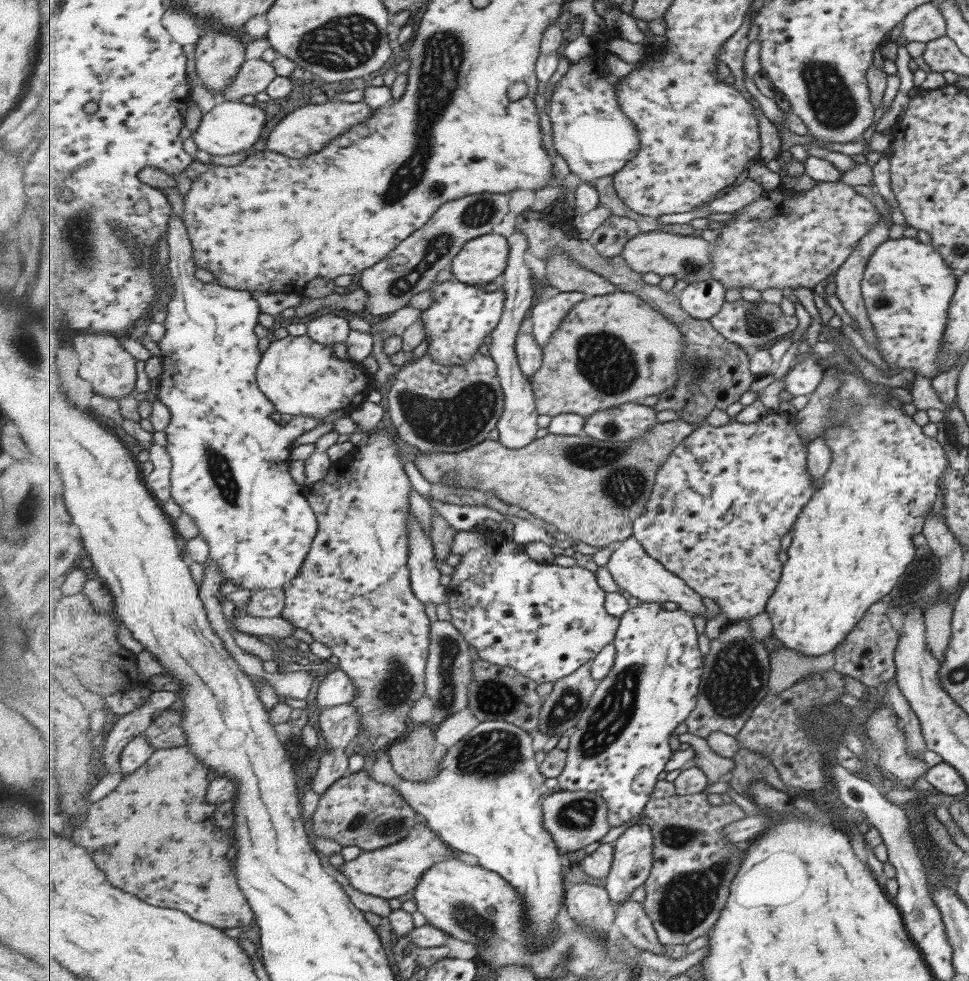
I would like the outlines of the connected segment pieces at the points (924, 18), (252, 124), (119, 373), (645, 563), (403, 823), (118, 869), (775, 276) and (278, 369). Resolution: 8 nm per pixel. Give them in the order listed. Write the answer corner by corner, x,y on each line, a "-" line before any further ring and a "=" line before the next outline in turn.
931,2
912,9
900,23
902,29
899,36
907,42
926,43
946,36
945,20
=
225,101
217,103
202,118
197,132
191,134
199,149
213,156
229,156
241,150
251,150
259,142
259,134
267,129
267,114
257,105
245,104
241,101
=
88,332
85,335
73,336
71,343
79,354
79,377
87,380
97,395
117,400
133,395
135,384
137,384
139,362
124,347
123,340
119,341
109,333
=
634,536
615,546
606,567
611,571
615,582
627,595
638,598
642,602
658,602
659,604
675,602
679,609
691,613
692,616
706,615
709,612
707,606
703,604
703,597
694,588
691,588
686,580
667,570
664,564
651,556
=
367,769
361,772
340,778
332,784
328,791
320,797
321,802
312,816
312,830
314,835
347,846
359,846
362,851
375,851
385,848
401,840
405,840
417,823
420,823
420,814
404,799
404,796
387,784
375,782
367,773
=
187,745
157,749
138,771
123,775
111,793
90,806
86,822
66,831
75,844
87,848
99,868
123,892
133,892
155,907
179,909
215,928
249,926
256,920
255,913
239,886
234,860
227,860
227,852
235,845
235,834
231,829
219,830
214,825
219,804
209,804
206,799
213,777
213,772
=
816,181
815,185
803,192
792,189
766,190
765,194
753,204
738,211
737,216
719,229
717,241
713,242
714,278
719,279
726,288
745,286
760,292
765,288
797,288
803,286
813,290
817,282
834,275
847,255
857,247
858,240
870,230
872,224
881,217
869,199
853,191
853,186
837,182
=
291,334
270,343
262,354
257,371
259,389
273,402
279,413
317,419
343,411
348,415
370,394
371,374
363,364
341,360
332,346
313,340
308,334

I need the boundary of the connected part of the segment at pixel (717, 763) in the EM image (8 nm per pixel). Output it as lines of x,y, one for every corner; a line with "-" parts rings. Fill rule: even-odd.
690,732
687,734
678,734
676,737
679,742
687,743
693,748
696,753
694,766
701,768
707,774
707,778
709,778
709,784
707,785
711,785
730,774
732,768
735,766
733,759
719,756
713,752
704,738
695,736

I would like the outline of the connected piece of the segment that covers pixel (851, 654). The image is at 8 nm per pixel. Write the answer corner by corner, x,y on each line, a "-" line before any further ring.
867,615
855,623
854,630
833,650
832,670
849,675
865,686
877,686
894,676
894,650
898,641
885,615

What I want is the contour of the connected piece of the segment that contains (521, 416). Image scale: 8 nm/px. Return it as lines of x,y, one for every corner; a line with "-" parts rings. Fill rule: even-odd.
517,229
508,237
508,240
510,241
510,260
502,284
502,288
506,292
506,299
502,319
491,334
492,341
489,346
489,354
498,365
498,374
506,397
504,414
498,423
498,440
507,448
518,449
531,444
537,438
537,432
539,432
537,430
539,429
537,418
540,414
536,405
532,383
521,372
516,351
519,328
521,328
523,320
529,316
529,310
532,310
531,306
533,306
536,288
534,287
533,274
525,264
525,254
527,254
527,250
530,250
528,236

